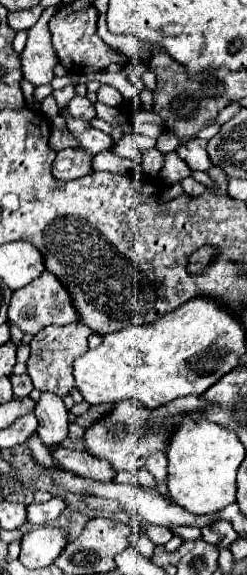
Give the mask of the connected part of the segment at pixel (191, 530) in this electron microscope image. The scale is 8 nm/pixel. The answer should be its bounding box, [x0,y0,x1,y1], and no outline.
[172,525,200,541]

